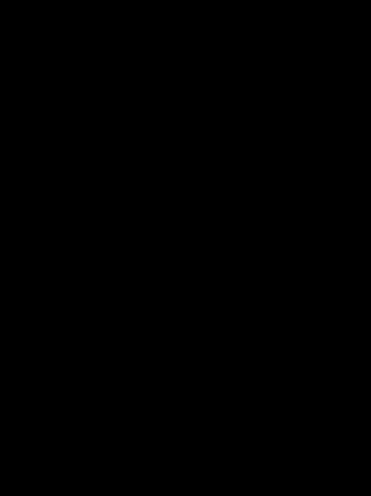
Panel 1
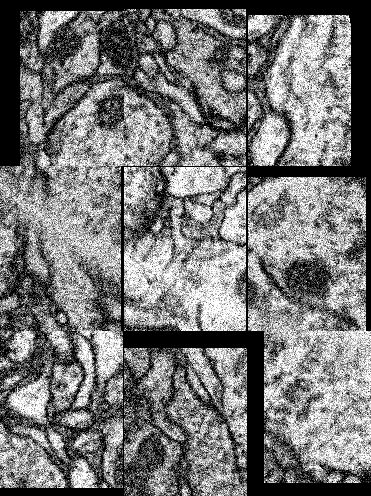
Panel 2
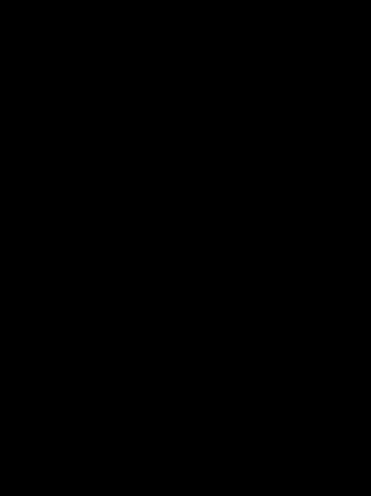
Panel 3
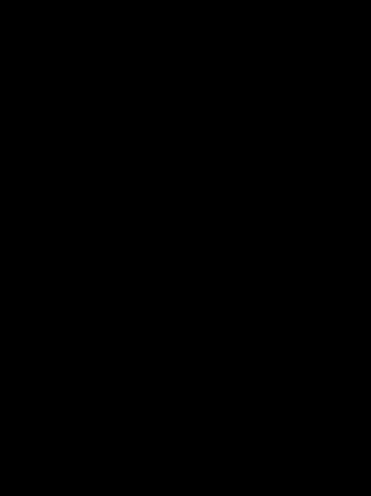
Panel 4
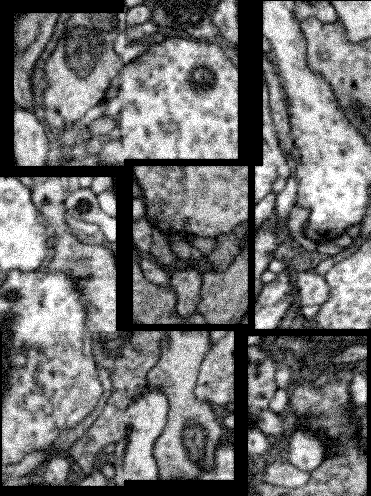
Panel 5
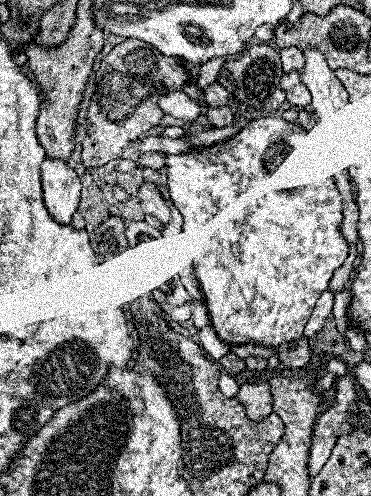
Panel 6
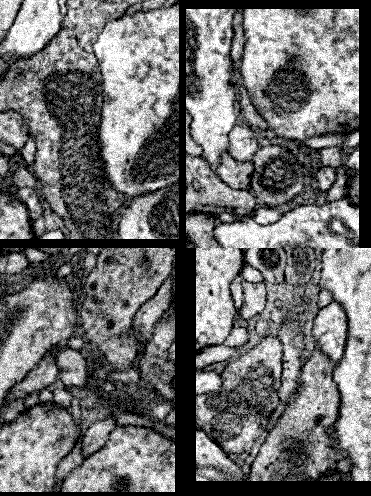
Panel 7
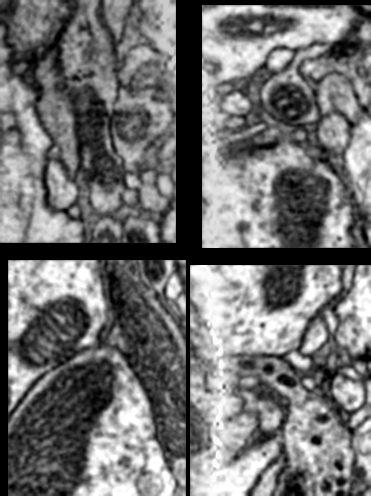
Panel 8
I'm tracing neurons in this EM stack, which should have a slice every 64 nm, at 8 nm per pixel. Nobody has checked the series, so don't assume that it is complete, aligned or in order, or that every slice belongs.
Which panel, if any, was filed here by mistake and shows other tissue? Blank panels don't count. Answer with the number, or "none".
none

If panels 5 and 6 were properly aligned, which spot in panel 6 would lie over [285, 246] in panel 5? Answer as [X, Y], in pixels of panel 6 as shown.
[345, 337]

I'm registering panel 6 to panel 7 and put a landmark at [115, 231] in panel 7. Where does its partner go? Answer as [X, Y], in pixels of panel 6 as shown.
[128, 334]

